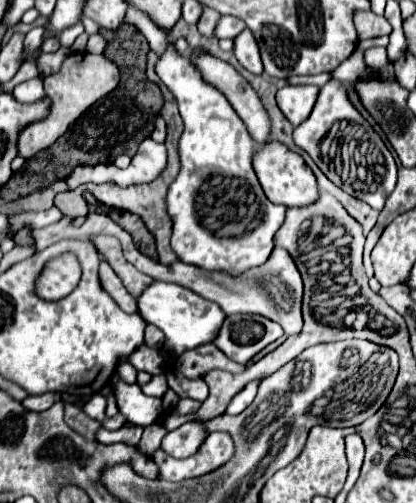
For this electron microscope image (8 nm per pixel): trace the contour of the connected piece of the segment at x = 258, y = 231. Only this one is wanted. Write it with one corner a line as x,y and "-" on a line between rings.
169,46
169,50
159,58
157,74
161,82
175,94
181,118
185,122
185,130
179,138
181,172
169,186
167,194
167,212
173,220
171,248
185,264
195,264
207,270
227,270
229,274
239,274
251,266
263,264
273,250
273,236
283,224
287,208
275,206
271,200
267,200
255,176
253,156
259,150
259,144
251,140
243,120
237,116
227,98
217,88
205,84
199,70
185,56
177,54
173,46

